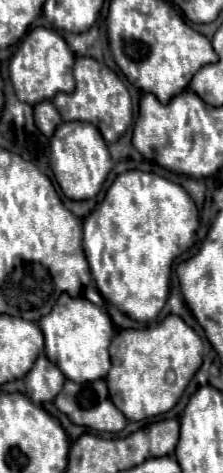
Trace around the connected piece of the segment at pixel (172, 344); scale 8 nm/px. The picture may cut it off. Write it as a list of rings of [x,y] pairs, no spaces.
[[[169,314],[163,322],[153,326],[118,331],[117,336],[111,342],[111,348],[109,348],[111,350],[111,370],[105,378],[105,382],[109,386],[111,402],[129,420],[145,420],[145,418],[153,418],[153,416],[169,412],[177,404],[177,400],[181,398],[181,394],[187,388],[193,374],[199,370],[201,348],[203,348],[203,344],[201,344],[201,338],[197,336],[197,332],[193,328],[189,328],[175,314]]]

